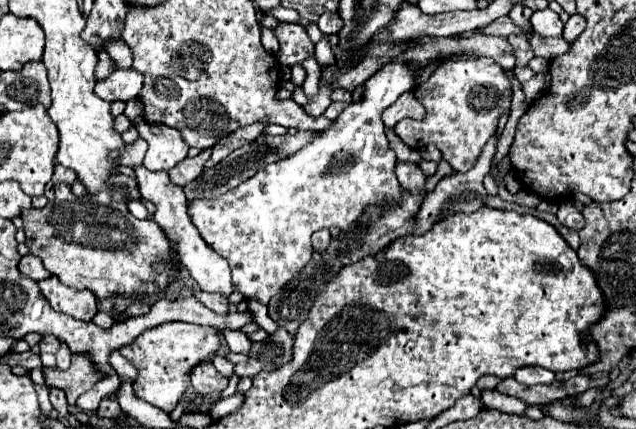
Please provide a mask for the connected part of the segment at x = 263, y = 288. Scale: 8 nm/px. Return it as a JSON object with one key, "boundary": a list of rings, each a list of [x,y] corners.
{"boundary":[[[402,63],[382,67],[364,83],[366,91],[362,101],[348,105],[332,123],[332,127],[314,137],[312,143],[308,143],[302,151],[278,163],[266,165],[266,169],[258,171],[254,177],[246,179],[236,189],[224,193],[218,199],[194,199],[188,203],[188,215],[202,239],[230,263],[234,291],[242,293],[246,299],[256,299],[266,305],[278,291],[282,291],[282,287],[286,287],[286,283],[290,283],[290,279],[294,279],[294,275],[298,275],[310,263],[310,255],[314,253],[310,247],[310,235],[314,231],[336,227],[338,231],[346,233],[352,231],[368,207],[380,205],[382,209],[388,209],[390,205],[400,203],[402,187],[396,177],[398,157],[384,133],[386,127],[382,123],[382,113],[404,91],[412,89],[414,71],[416,67],[402,67]]]}

